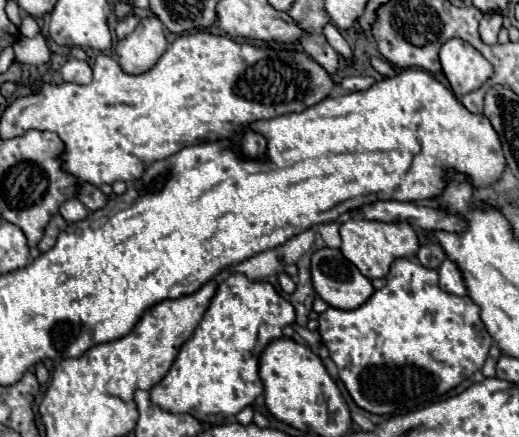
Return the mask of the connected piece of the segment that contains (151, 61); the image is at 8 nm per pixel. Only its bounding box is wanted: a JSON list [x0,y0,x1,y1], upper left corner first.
[116,16,166,74]

